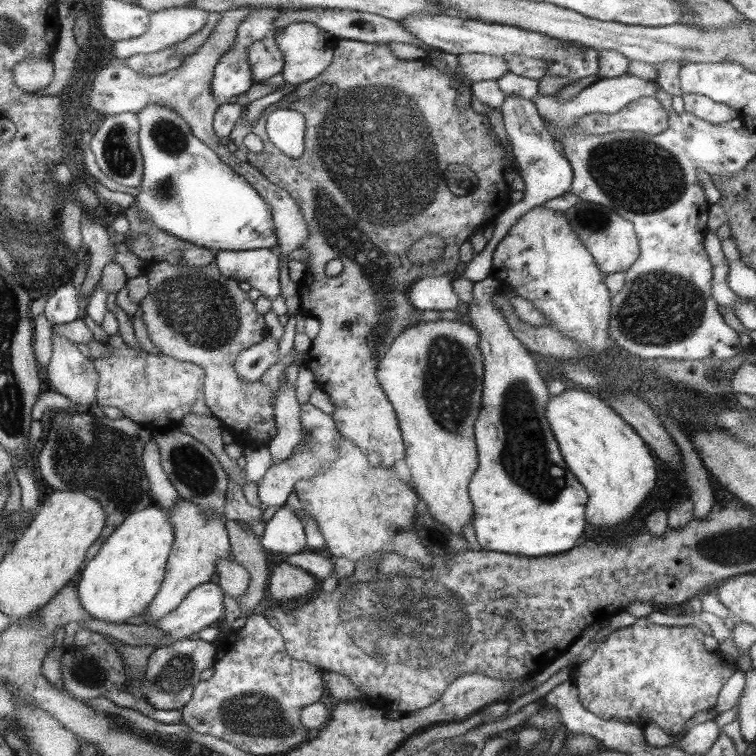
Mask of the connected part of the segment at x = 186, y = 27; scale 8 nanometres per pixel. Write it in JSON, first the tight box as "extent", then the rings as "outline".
{"extent":[112,6,208,60],"outline":[[[188,6],[151,13],[151,26],[144,35],[113,41],[112,54],[116,59],[125,60],[137,54],[149,55],[167,49],[170,45],[183,42],[190,35],[200,32],[206,26],[208,15],[208,10]]]}

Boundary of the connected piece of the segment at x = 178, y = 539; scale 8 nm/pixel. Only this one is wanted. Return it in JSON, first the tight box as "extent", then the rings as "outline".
{"extent":[146,496,231,625],"outline":[[[180,496],[174,508],[168,508],[166,512],[168,521],[174,527],[175,544],[168,559],[167,579],[163,581],[159,595],[156,595],[146,611],[146,623],[149,625],[156,624],[160,618],[176,611],[194,588],[210,583],[216,573],[216,562],[228,558],[231,552],[230,534],[227,532],[225,520],[220,516],[204,514],[198,504],[188,502]]]}

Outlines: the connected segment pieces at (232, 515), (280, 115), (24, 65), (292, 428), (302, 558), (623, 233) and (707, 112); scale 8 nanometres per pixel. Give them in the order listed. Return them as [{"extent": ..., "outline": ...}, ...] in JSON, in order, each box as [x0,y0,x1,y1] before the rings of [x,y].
[{"extent":[224,472,265,537],"outline":[[[226,472],[226,478],[228,478],[228,492],[226,492],[226,504],[224,504],[225,520],[237,520],[250,533],[260,537],[265,528],[264,521],[262,521],[264,508],[250,505],[242,493],[242,486],[232,482],[228,472]]]},{"extent":[266,108,305,158],"outline":[[[285,108],[267,116],[266,129],[270,142],[280,152],[292,158],[300,158],[305,149],[305,117]]]},{"extent":[16,57,56,95],"outline":[[[28,57],[16,66],[16,80],[28,93],[40,95],[56,79],[53,57]]]},{"extent":[266,382,302,466],"outline":[[[280,382],[276,390],[273,408],[276,416],[276,435],[266,445],[270,451],[270,466],[278,465],[293,454],[293,450],[302,441],[301,403],[296,396],[296,386]]]},{"extent":[265,550,332,581],"outline":[[[265,550],[266,557],[270,560],[271,565],[275,562],[288,562],[288,564],[300,567],[308,571],[310,575],[317,580],[324,581],[332,575],[332,564],[328,557],[315,553],[312,550],[305,550],[300,554],[285,555],[284,553],[273,553],[271,550]]]},{"extent":[564,200,640,278],"outline":[[[578,200],[574,206],[564,211],[564,215],[571,224],[573,232],[580,237],[585,248],[592,253],[604,278],[614,272],[626,272],[639,258],[640,246],[635,234],[635,224],[611,208]]]},{"extent":[683,93,740,126],"outline":[[[683,93],[685,112],[700,120],[718,126],[727,124],[740,116],[739,110],[726,104],[718,104],[706,96]]]}]

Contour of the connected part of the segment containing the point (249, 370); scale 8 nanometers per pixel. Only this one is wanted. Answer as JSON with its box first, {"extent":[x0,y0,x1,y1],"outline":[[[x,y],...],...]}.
{"extent":[236,336,278,383],"outline":[[[268,336],[260,343],[240,351],[236,357],[236,372],[239,378],[248,383],[261,380],[263,374],[278,360],[278,340]]]}

